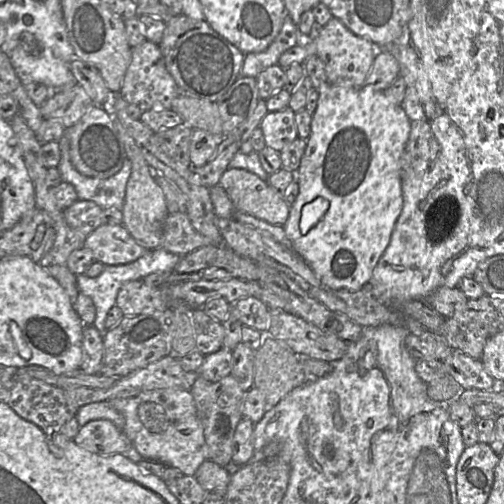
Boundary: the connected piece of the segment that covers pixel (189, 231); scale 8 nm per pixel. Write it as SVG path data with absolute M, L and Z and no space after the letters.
M186 212L167 215L163 224L162 248L182 257L208 245L211 240L194 229Z

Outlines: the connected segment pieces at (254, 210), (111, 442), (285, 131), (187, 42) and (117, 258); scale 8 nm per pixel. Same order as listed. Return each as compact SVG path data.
M228 168L219 185L226 191L236 210L272 225L283 226L286 223L290 205L257 175L245 169Z
M106 419L92 420L80 427L75 443L101 456L126 455L133 448L125 433Z
M290 107L268 112L259 126L263 132L266 146L278 152L298 138L295 112Z
M175 15L166 23L158 46L168 72L185 95L216 102L240 77L245 54L214 31L205 19Z
M103 224L91 232L84 241L94 260L105 266L131 263L147 251L140 246L123 225Z

